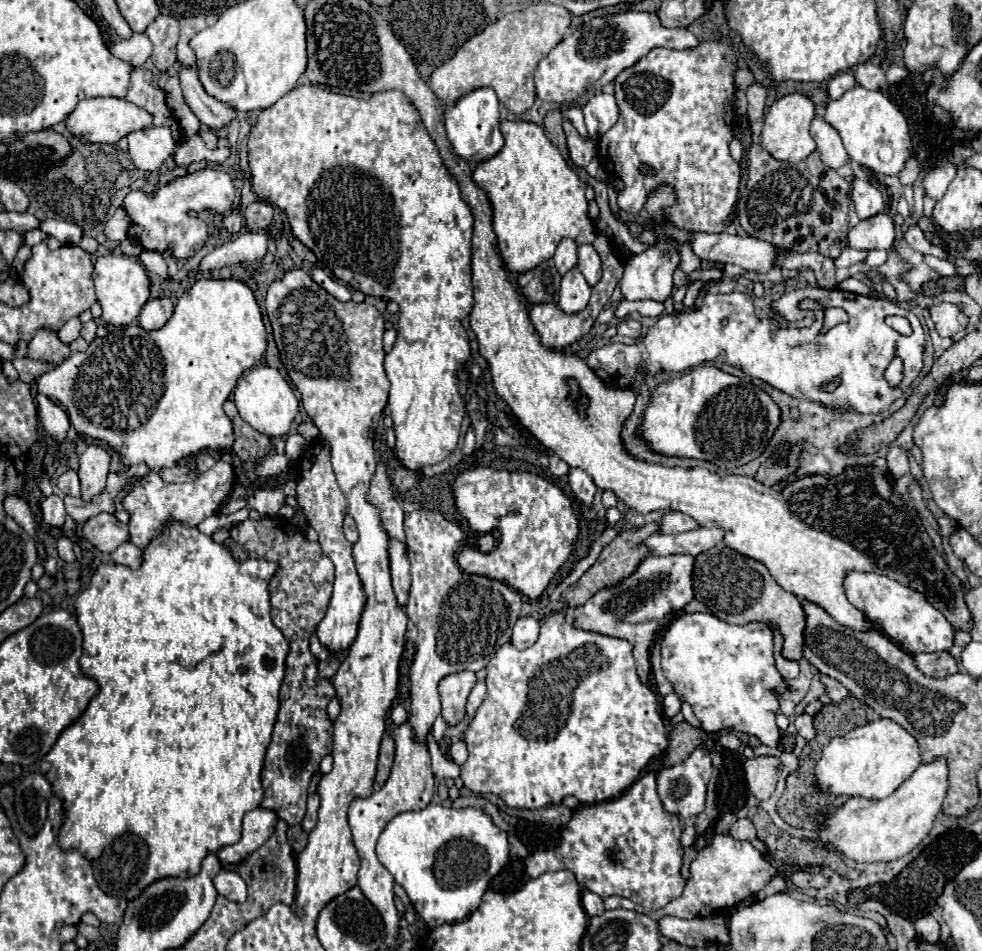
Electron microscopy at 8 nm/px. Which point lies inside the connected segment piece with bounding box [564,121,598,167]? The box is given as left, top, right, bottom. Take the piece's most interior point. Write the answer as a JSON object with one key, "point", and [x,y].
{"point":[582,151]}

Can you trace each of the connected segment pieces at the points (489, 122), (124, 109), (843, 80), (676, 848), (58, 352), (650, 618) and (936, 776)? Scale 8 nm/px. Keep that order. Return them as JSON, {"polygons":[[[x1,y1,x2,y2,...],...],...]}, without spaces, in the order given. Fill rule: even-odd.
{"polygons":[[[480,87,470,93,464,93,454,105,444,107,444,123,446,133,452,143,452,149,458,157,466,159,468,163,480,163,484,159,494,157,502,145,502,133,500,133,500,115,498,115,498,97,494,89]],[[94,97,94,99,82,99,76,109,66,117,66,129,78,137,82,143,118,143,122,137,126,137,134,129,144,129,152,123,150,113,136,107,134,103,128,103,124,99,116,97]],[[846,71,846,73,840,73,840,75,834,75,830,81,828,81,828,87,826,87,826,91,828,91,828,95,830,95,830,99,840,99,848,89,852,89,856,85,856,81,854,81,854,75,850,73,850,71]],[[652,773,640,777,620,797,582,807,574,811,570,823,562,829,562,843,558,849,538,851,526,857,526,873,536,879,548,871,568,869,576,875,580,887,608,899,620,895,654,911,682,895,686,879,682,877,682,845,680,821,676,815,664,811,656,791,656,777],[616,849,616,861,608,853]],[[40,329,30,343,30,359,46,359,62,363,70,355,68,345,64,345,56,333]],[[650,555,646,557,638,571,618,583,616,587,602,589,594,597,590,597,580,607,570,607,566,613,566,621,578,629,594,631,610,637,624,637,634,645,634,659,638,675,644,683,650,677,650,661,648,649,656,637,656,631,668,627,678,611,692,601,692,565,694,557,690,555]],[[940,757,932,763,922,763,908,781,882,801,868,801,862,797,848,799,832,813,832,819,828,819,824,827,816,823,818,843,856,863,890,863,904,857,930,833,948,789,946,777,946,759]]]}

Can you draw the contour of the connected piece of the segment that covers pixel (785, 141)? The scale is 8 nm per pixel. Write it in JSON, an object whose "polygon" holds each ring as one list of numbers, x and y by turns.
{"polygon":[[792,93,776,99,766,113,766,121,762,129,762,147,778,161,798,163,806,159,816,149,816,143,808,133,812,119,814,119,814,103,806,95]]}

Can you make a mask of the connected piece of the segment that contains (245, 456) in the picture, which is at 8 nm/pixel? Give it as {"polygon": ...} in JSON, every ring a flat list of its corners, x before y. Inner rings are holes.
{"polygon":[[228,399,224,403,224,411,226,415,232,419,234,425,234,445,232,451,242,459,242,461,258,461,260,457,268,455,270,451,270,437,254,431,248,423,244,423,234,407,234,401],[262,435,262,437,260,437]]}

